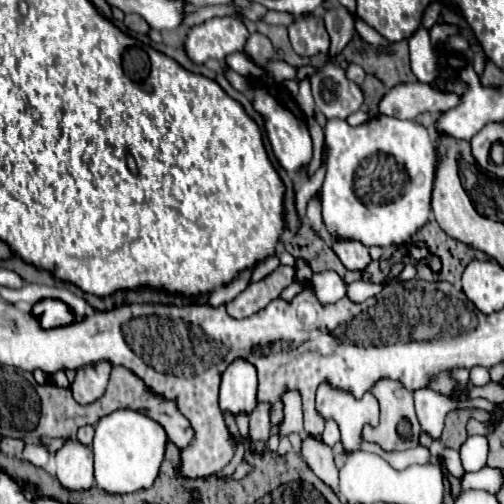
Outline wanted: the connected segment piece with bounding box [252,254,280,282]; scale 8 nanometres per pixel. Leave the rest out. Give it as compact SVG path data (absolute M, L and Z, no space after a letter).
M272 254L272 256L268 256L264 262L260 262L258 264L258 268L254 270L254 274L252 274L252 282L256 282L256 280L260 280L260 278L264 278L266 274L270 274L274 268L278 268L280 266L280 260L278 260L278 256L276 254Z

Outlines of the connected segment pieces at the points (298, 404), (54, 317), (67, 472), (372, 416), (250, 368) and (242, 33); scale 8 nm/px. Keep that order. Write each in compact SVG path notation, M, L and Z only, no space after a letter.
M286 390L282 394L282 408L284 408L284 422L280 436L290 434L290 432L300 432L302 428L302 398L298 390Z
M40 300L34 304L32 314L38 316L42 328L60 328L74 322L72 310L68 310L60 300Z
M68 438L54 454L58 466L58 480L70 490L84 490L94 484L92 474L92 448Z
M324 382L316 394L316 410L324 418L334 418L338 422L344 452L366 450L362 428L364 424L376 426L378 418L378 402L370 390L362 398L354 398L350 392L332 388Z
M236 358L226 368L220 386L222 412L252 412L256 406L256 368L246 358Z
M222 16L192 26L186 34L186 50L192 62L204 64L206 60L224 60L232 52L242 52L248 30L236 16Z

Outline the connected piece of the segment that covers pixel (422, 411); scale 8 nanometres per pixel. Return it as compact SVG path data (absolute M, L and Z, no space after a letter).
M422 388L413 392L415 411L424 432L428 432L432 438L440 438L442 428L444 428L444 418L450 410L454 408L486 408L488 412L499 410L497 403L490 402L483 398L473 400L453 401L444 398L442 394L430 390L430 388Z

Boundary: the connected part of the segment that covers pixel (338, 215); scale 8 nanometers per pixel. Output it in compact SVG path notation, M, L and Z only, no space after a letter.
M376 116L354 128L348 126L346 120L328 120L324 126L324 136L328 146L328 172L322 186L322 218L328 236L356 238L366 246L408 242L430 214L430 192L436 170L436 148L430 132L422 124L414 124L410 120Z

